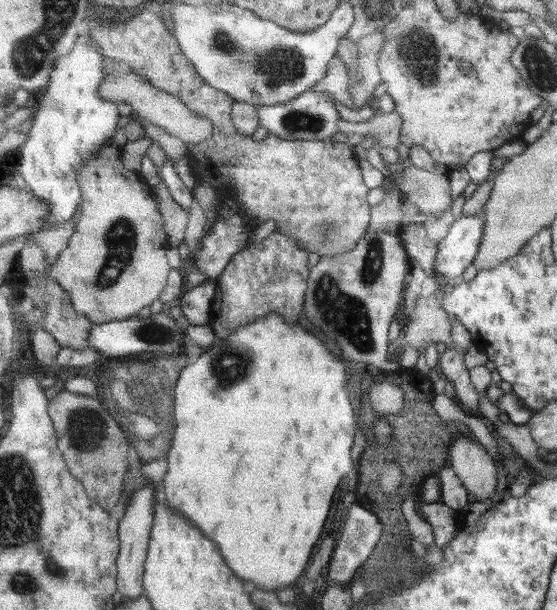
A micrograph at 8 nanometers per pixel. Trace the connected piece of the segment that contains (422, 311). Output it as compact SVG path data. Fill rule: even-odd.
M438 292L429 297L419 294L408 321L407 332L399 335L394 344L409 346L420 353L437 342L446 344L447 349L459 349L454 342L450 314L443 308Z

